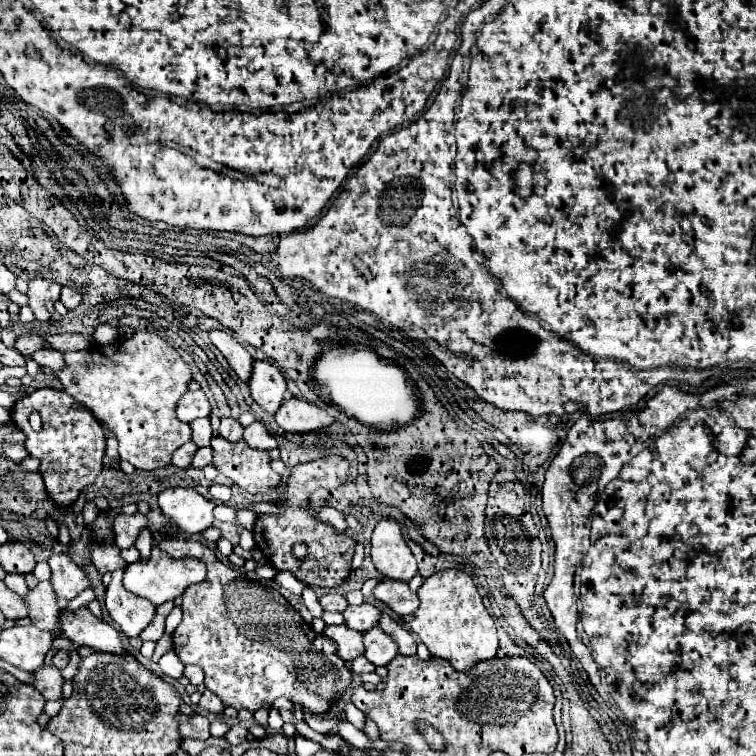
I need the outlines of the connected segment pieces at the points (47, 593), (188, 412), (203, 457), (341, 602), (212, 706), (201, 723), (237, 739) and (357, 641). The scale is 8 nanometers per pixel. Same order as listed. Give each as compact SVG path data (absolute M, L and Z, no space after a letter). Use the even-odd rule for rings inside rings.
M51 581L37 583L35 589L31 589L23 601L29 605L29 619L33 625L45 631L59 629L59 605L57 595L53 591Z
M201 389L187 391L181 397L181 401L177 401L177 419L185 423L191 423L193 419L199 419L199 417L209 417L209 411L211 411L209 401Z
M201 447L201 449L197 449L197 453L195 453L191 465L203 469L205 465L211 463L211 459L213 459L213 449L211 449L211 447Z
M335 593L323 595L323 597L319 599L319 603L321 603L323 611L339 611L339 613L343 613L343 611L347 609L347 605L349 605L343 595L335 595Z
M205 691L202 694L198 706L208 712L215 714L222 713L224 710L224 705L220 698L211 691Z
M193 713L191 719L185 725L179 725L181 737L197 737L197 739L209 739L209 719L201 713Z
M231 727L231 731L227 733L227 737L225 737L231 745L239 745L239 743L243 743L245 739L247 739L247 729L245 727Z
M329 625L325 627L323 635L337 643L337 655L343 661L353 661L355 657L363 655L363 633L347 629L347 625Z

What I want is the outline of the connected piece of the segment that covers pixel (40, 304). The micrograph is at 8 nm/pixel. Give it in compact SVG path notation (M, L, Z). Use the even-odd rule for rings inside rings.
M31 279L27 291L27 305L35 313L37 321L49 321L53 313L53 303L59 299L61 285L47 279Z

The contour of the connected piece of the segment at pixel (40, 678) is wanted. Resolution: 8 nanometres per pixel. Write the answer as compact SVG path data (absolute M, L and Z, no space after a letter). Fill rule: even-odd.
M43 665L41 669L37 669L35 675L35 683L33 687L45 697L45 699L61 699L61 685L63 685L63 679L61 679L61 673L57 667L47 667Z

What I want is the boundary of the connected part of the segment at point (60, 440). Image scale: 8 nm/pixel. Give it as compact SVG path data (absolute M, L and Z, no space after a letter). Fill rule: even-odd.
M37 389L31 395L19 399L13 407L13 421L27 435L25 447L33 457L41 459L41 475L45 481L47 497L57 507L71 507L83 487L91 485L95 477L103 471L105 455L105 431L101 423L83 407L79 407L73 397L65 391L55 389ZM39 411L43 427L33 431L29 425L29 413Z

